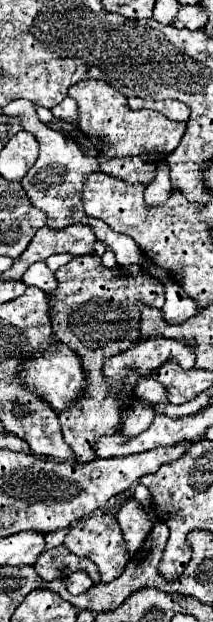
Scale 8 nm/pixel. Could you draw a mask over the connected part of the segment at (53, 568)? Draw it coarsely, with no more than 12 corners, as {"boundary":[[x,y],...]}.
{"boundary":[[62,549],[44,551],[34,569],[44,581],[64,579],[86,571],[100,583],[94,561]]}

